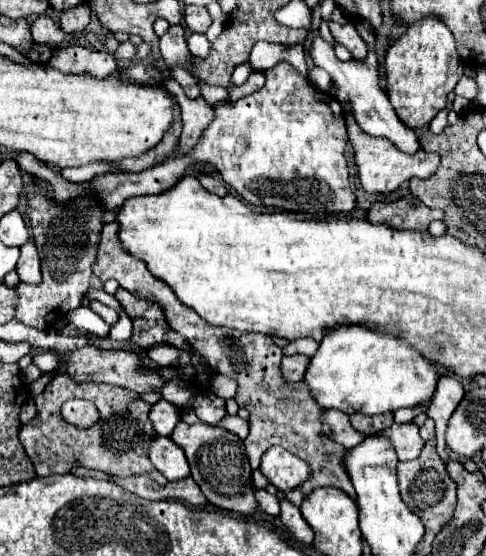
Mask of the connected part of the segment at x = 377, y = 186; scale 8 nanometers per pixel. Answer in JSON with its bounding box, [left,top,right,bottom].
[346,116,440,194]

